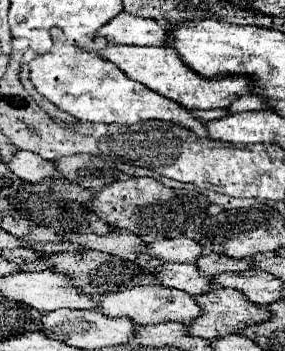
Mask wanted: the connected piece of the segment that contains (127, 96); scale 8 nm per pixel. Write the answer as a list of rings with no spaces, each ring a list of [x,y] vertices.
[[[50,29],[50,33],[54,39],[54,47],[48,53],[34,55],[34,59],[30,61],[30,81],[36,87],[36,91],[44,95],[48,101],[52,101],[58,109],[66,111],[68,115],[80,121],[90,121],[90,123],[132,125],[136,121],[164,119],[164,121],[172,121],[192,129],[202,139],[208,137],[204,123],[194,119],[176,101],[170,101],[146,89],[144,85],[132,81],[120,69],[116,69],[116,65],[112,65],[110,61],[104,61],[92,55],[90,51],[68,43],[58,29]]]

